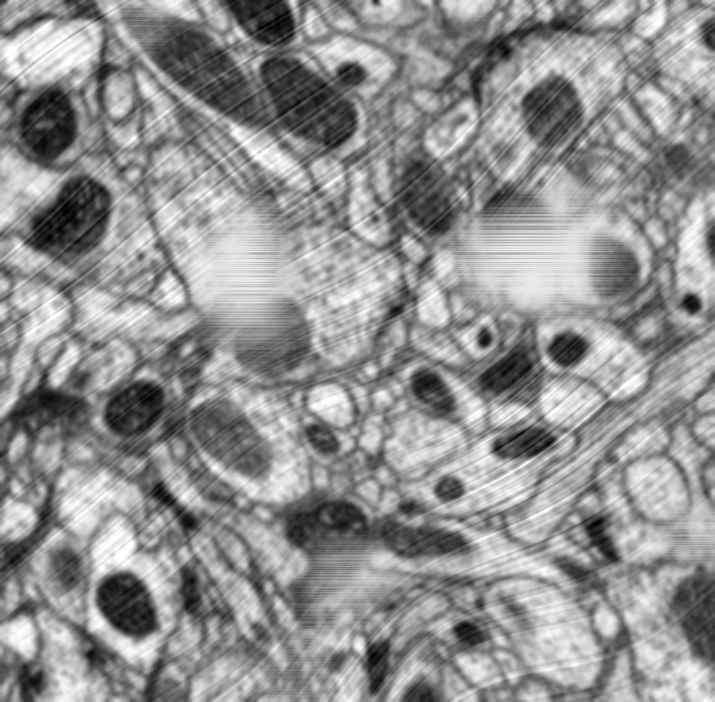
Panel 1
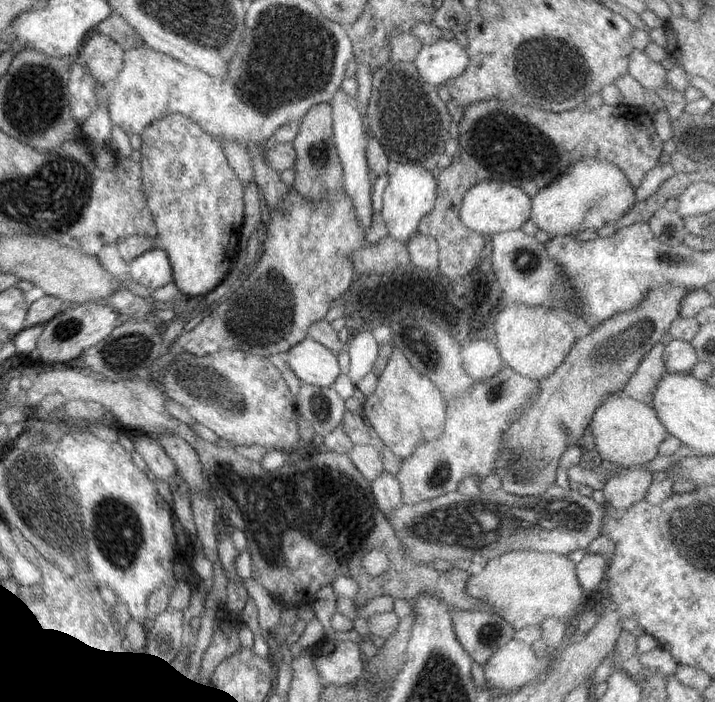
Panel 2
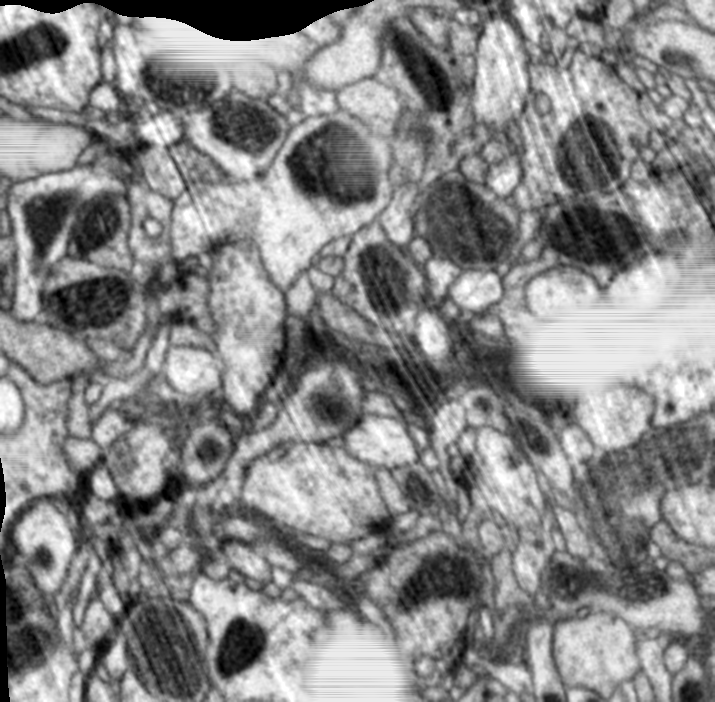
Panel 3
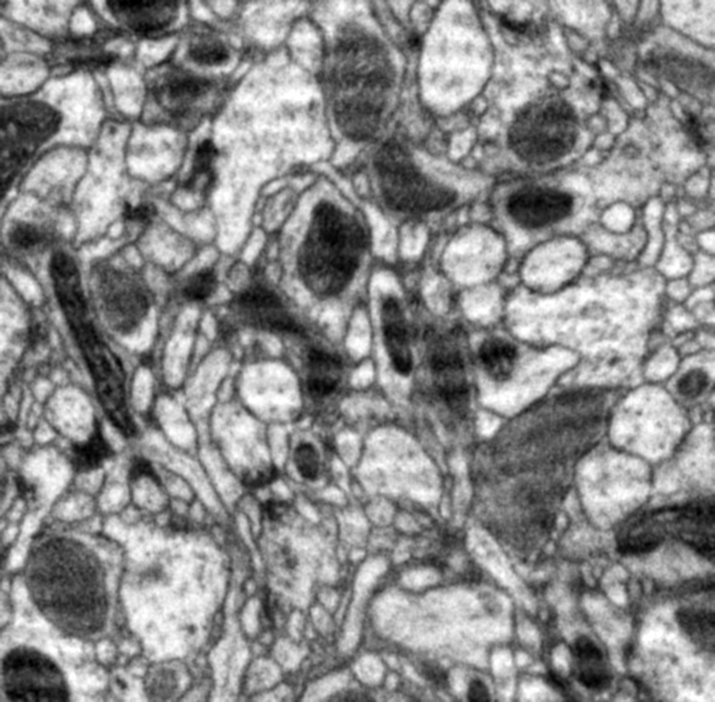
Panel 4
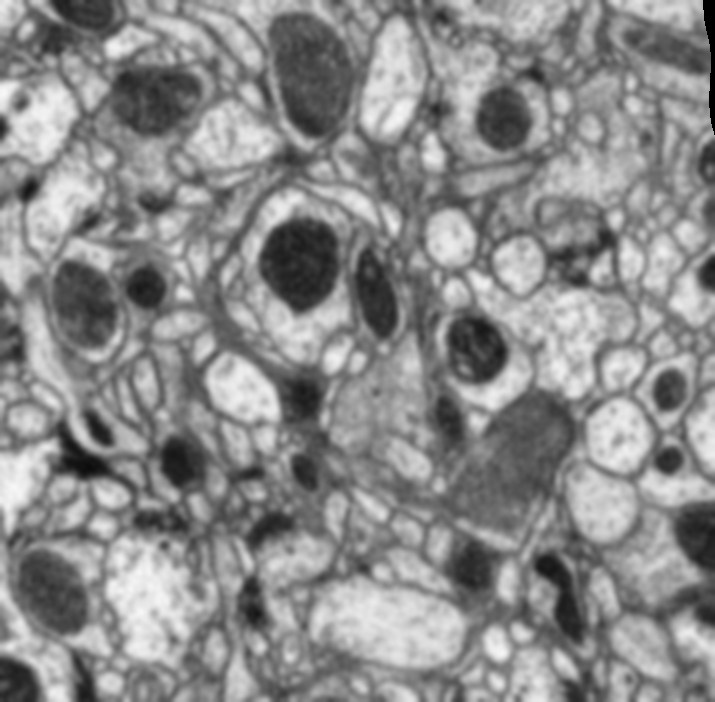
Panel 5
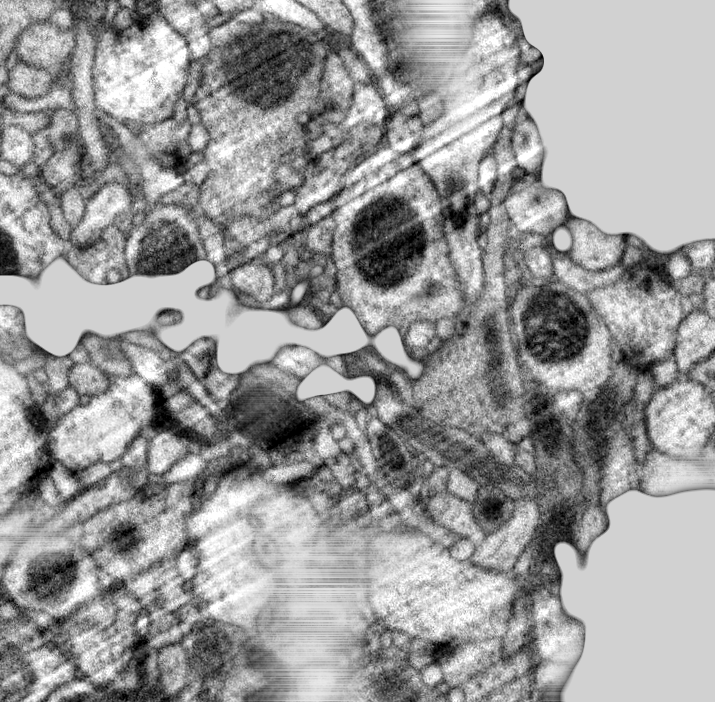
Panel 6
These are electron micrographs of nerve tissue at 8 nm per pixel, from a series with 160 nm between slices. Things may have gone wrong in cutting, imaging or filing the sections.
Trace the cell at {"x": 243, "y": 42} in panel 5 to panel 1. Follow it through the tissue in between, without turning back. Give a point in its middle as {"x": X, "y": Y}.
{"x": 363, "y": 68}

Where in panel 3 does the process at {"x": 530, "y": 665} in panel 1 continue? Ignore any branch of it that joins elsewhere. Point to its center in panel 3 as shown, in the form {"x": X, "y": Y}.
{"x": 601, "y": 652}

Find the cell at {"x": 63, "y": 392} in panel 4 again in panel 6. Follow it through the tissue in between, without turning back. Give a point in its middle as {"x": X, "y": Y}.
{"x": 87, "y": 378}

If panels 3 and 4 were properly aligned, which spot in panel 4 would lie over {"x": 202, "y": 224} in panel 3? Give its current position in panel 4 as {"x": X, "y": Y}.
{"x": 151, "y": 154}

